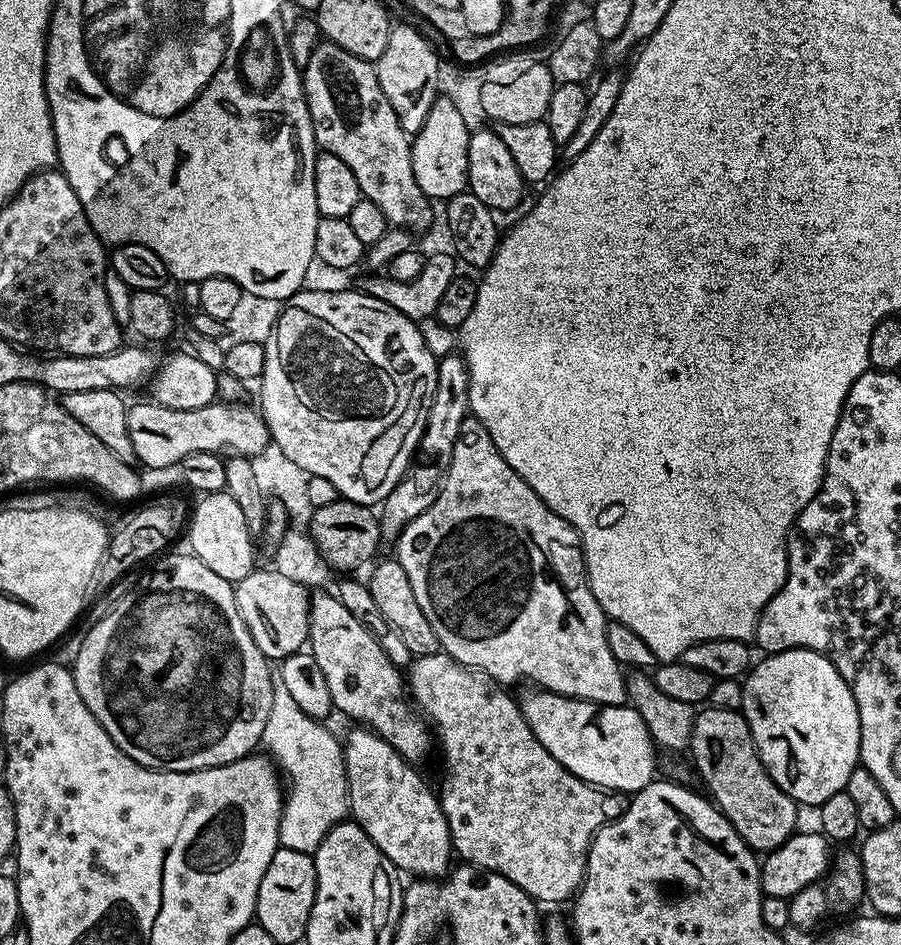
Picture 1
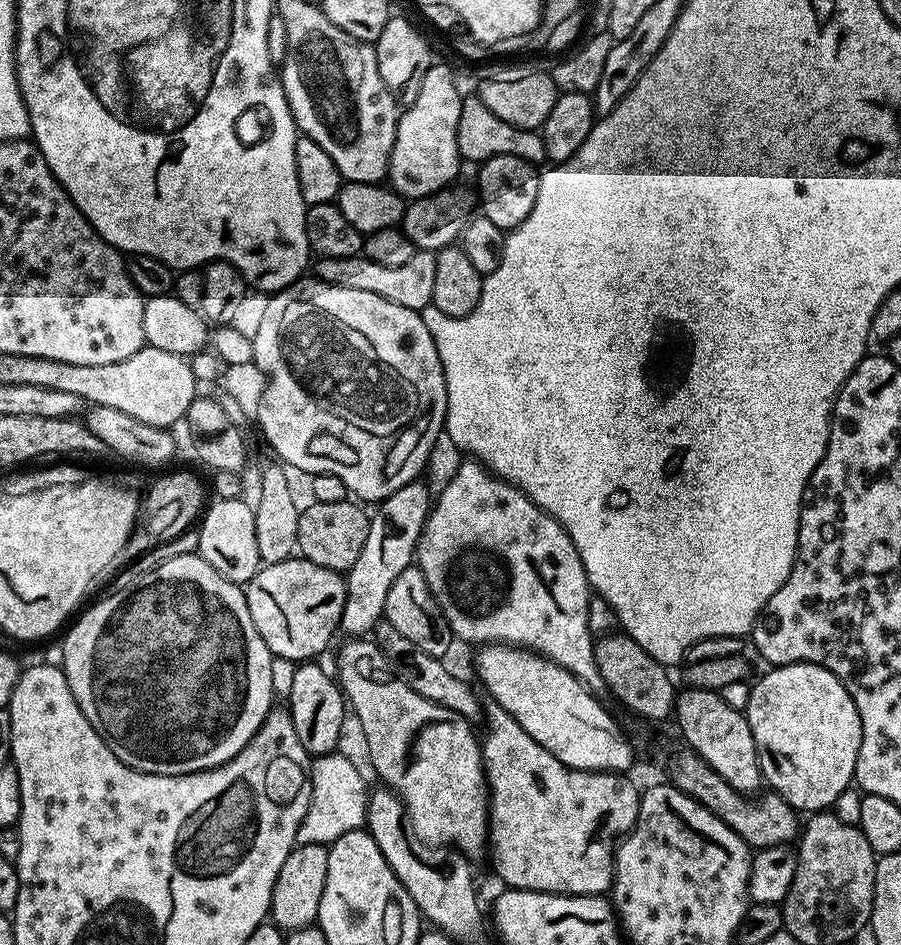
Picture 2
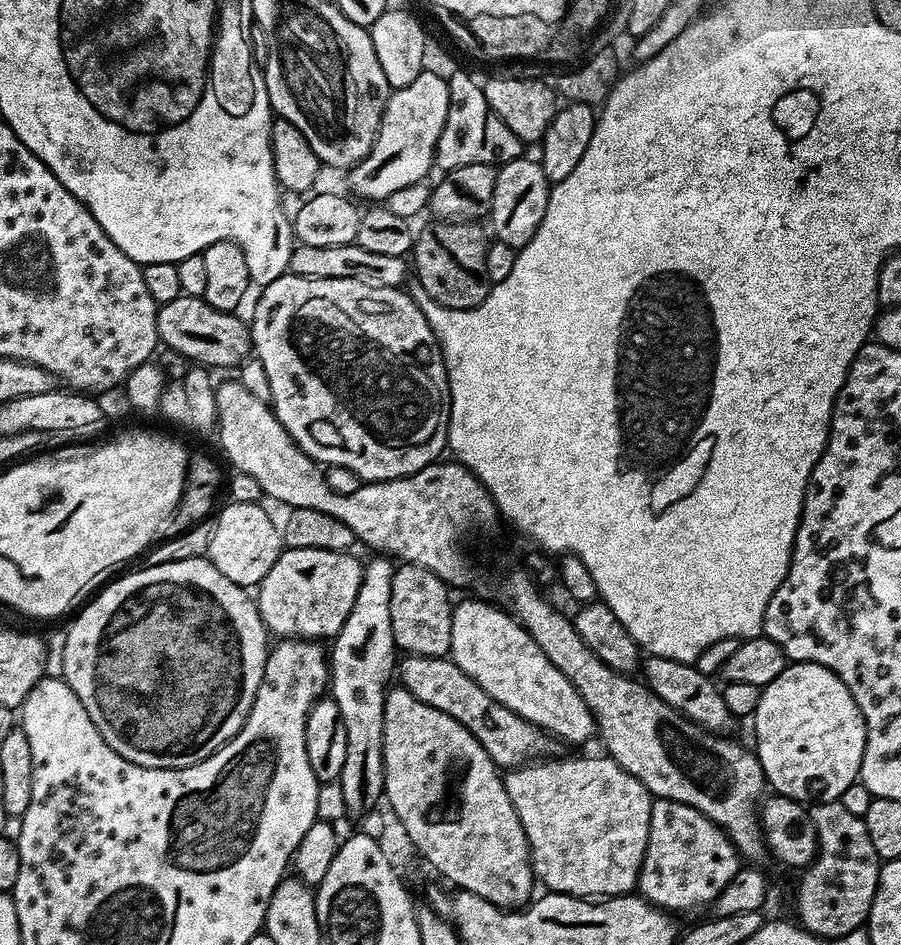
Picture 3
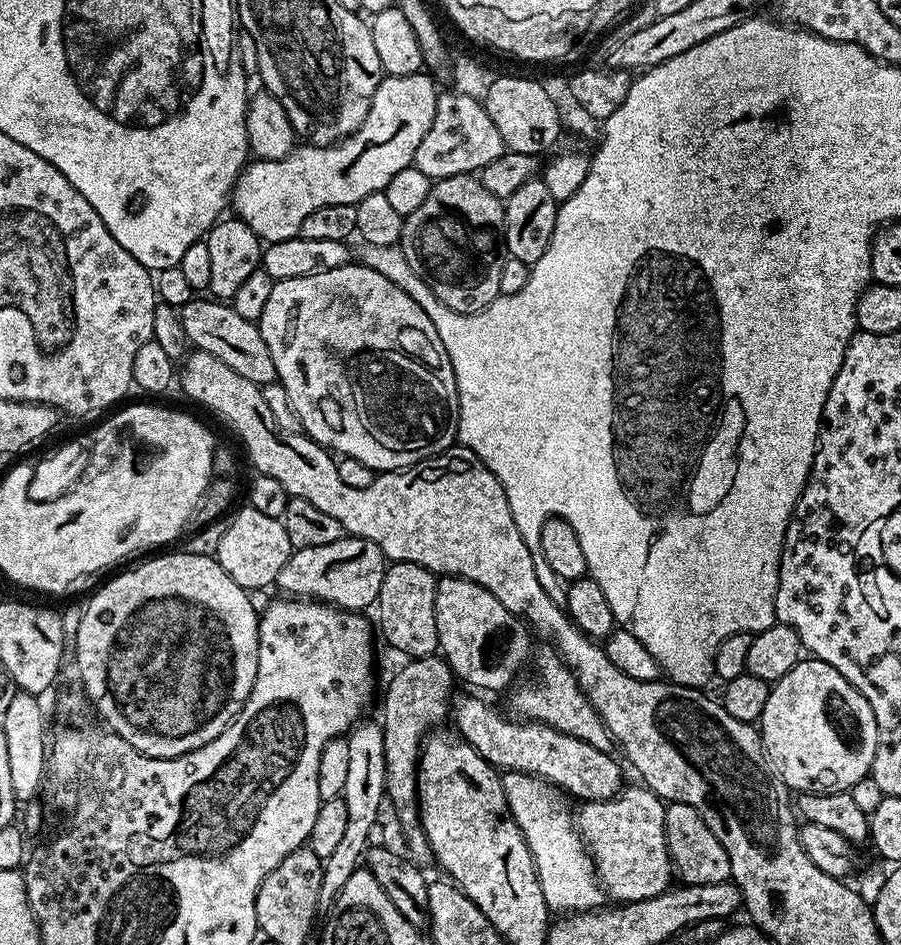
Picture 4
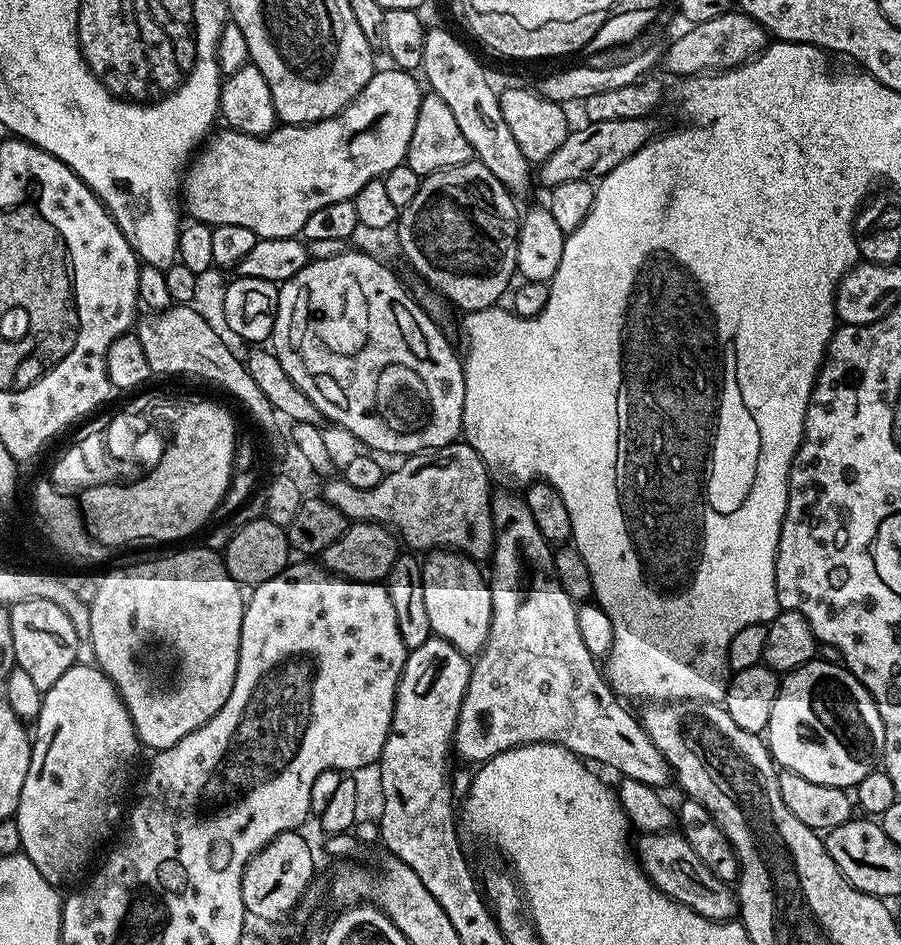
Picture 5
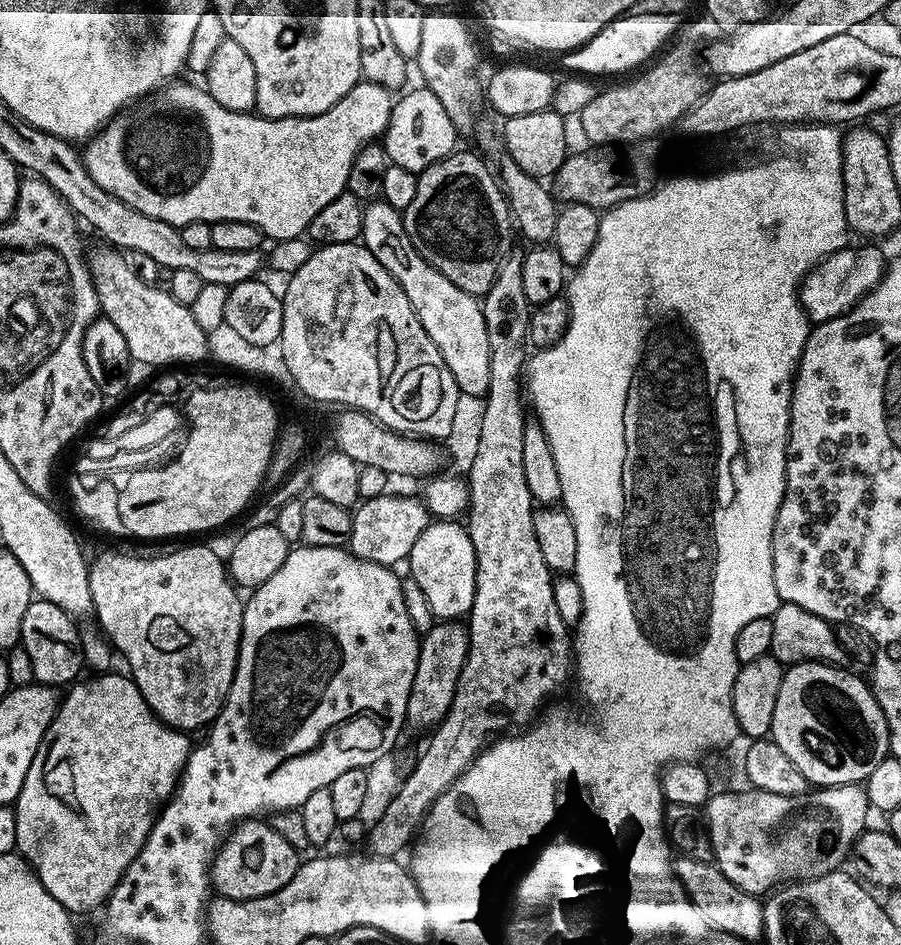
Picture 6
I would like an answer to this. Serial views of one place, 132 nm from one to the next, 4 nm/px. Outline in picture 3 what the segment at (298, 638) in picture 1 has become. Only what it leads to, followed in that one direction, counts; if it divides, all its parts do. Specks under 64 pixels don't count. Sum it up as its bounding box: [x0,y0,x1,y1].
[255,548,364,641]

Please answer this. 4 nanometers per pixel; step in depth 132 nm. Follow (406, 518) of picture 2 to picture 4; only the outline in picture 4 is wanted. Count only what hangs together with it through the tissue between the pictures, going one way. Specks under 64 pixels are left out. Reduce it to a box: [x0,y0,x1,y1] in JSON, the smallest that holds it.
[320,719,386,910]

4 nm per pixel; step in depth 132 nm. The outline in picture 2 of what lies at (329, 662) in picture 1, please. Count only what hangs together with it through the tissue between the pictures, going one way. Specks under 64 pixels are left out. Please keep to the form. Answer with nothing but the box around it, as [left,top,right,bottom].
[338,638,489,858]

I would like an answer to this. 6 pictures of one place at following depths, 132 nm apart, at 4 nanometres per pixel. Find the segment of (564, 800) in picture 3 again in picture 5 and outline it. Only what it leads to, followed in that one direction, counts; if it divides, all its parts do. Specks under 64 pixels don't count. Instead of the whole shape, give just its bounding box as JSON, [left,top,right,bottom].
[638,830,738,922]

